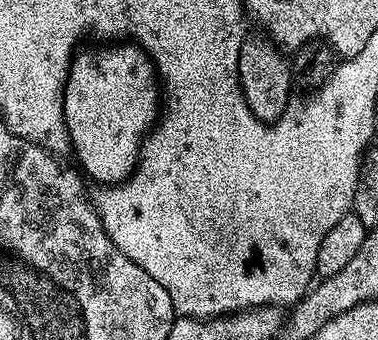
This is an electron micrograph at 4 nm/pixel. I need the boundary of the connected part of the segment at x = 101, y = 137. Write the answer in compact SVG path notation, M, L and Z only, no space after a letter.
M136 44L98 46L101 46L98 50L81 48L74 53L65 81L63 116L69 133L72 157L77 157L76 165L83 171L84 177L94 178L97 184L116 184L124 182L137 169L141 157L141 144L159 117L163 94L159 89L157 67L140 46Z

